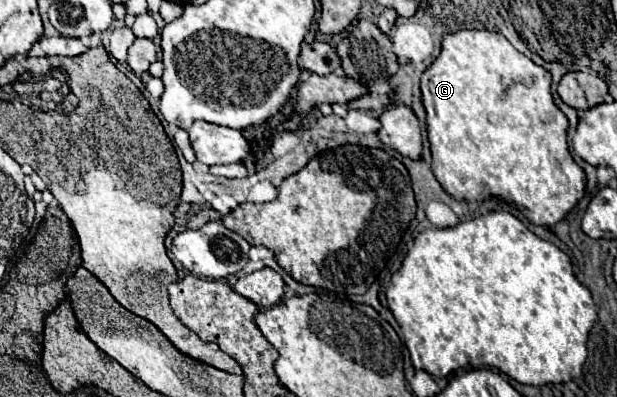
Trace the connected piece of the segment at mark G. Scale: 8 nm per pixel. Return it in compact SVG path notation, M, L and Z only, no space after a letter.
M462 30L446 34L440 56L420 79L430 150L432 172L440 186L454 200L482 202L490 196L514 204L538 226L554 226L584 196L586 174L572 160L566 130L568 118L552 100L552 76L546 68L520 54L502 34L488 30Z

